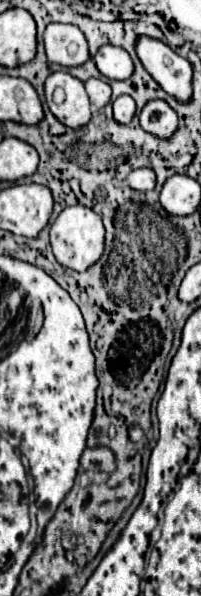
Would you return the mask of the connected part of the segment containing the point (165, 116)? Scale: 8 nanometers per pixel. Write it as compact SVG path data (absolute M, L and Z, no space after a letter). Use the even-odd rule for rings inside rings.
M150 100L140 112L140 126L160 138L168 138L178 128L178 116L166 100Z

